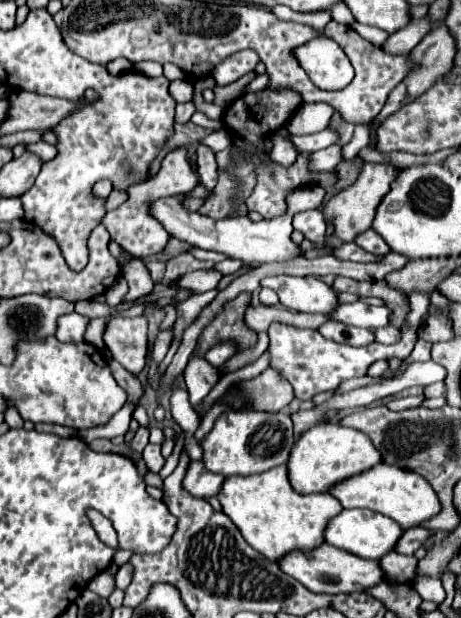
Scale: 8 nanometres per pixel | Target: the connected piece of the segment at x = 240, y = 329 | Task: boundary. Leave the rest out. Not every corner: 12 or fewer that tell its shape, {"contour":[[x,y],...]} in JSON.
{"contour":[[249,292],[223,304],[199,334],[193,354],[221,342],[237,352],[253,348],[257,334],[245,324]]}

